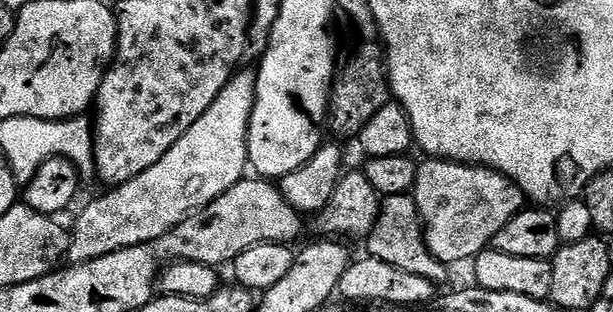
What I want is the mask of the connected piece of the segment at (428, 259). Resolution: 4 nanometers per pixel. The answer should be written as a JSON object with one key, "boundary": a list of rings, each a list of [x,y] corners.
{"boundary":[[[413,194],[387,195],[382,199],[382,208],[378,211],[376,225],[364,240],[369,258],[388,261],[388,265],[396,265],[396,269],[404,269],[404,273],[412,273],[426,282],[441,285],[446,279],[447,264],[441,263],[427,249],[422,237],[422,222],[416,209]]]}

